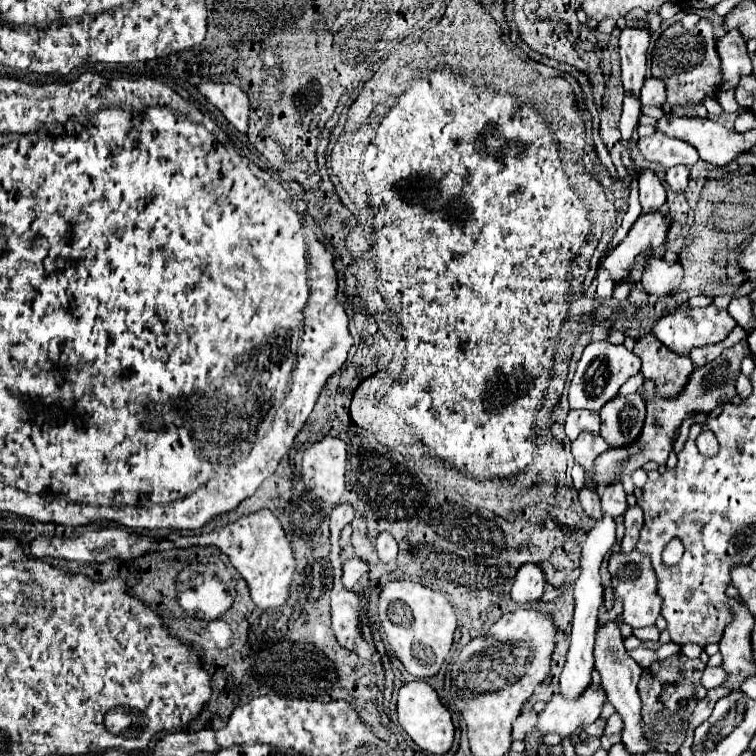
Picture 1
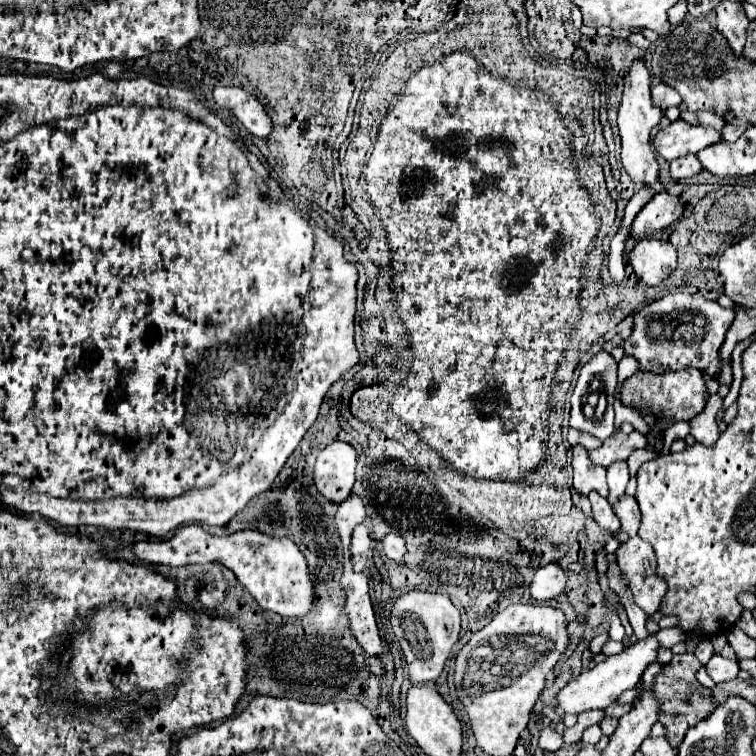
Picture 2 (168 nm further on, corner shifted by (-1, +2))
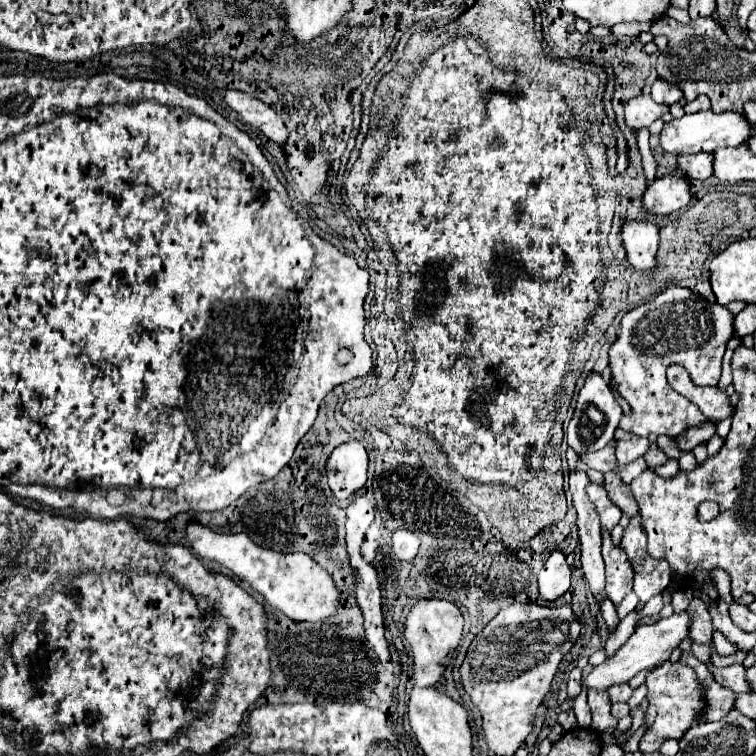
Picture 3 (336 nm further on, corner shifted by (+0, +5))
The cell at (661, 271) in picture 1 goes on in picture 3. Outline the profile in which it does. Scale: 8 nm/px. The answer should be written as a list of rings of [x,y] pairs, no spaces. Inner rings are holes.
[[[626,220],[622,226],[626,258],[636,270],[652,270],[658,250],[658,226],[646,220]]]

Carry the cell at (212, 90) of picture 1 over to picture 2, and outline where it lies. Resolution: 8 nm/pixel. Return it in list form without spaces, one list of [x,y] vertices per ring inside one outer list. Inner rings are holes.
[[[213,87],[213,99],[223,109],[231,111],[249,133],[257,137],[269,135],[271,119],[251,93],[243,91],[241,87]]]

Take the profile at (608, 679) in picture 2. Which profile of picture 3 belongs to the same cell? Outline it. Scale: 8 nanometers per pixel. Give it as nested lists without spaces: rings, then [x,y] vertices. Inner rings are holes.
[[[680,612],[680,614],[672,614],[670,618],[662,618],[656,624],[642,624],[636,628],[636,632],[628,638],[628,642],[606,662],[602,662],[600,666],[596,666],[588,676],[582,678],[582,684],[586,688],[598,688],[598,690],[606,690],[612,684],[624,684],[628,682],[632,676],[636,676],[640,670],[646,668],[654,668],[662,662],[666,662],[672,654],[674,648],[678,648],[678,644],[688,636],[690,630],[690,622],[692,616],[688,612]]]

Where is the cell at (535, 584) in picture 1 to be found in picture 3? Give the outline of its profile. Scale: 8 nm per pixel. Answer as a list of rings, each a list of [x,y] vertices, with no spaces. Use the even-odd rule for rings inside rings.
[[[552,552],[538,576],[538,588],[546,602],[558,600],[570,588],[570,566],[562,552]]]

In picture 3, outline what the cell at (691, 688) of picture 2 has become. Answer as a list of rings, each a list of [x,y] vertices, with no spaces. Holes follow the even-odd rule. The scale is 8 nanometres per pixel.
[[[684,652],[680,662],[688,664],[690,668],[696,670],[698,674],[698,680],[706,686],[706,710],[702,714],[702,720],[706,722],[712,722],[712,720],[722,720],[728,716],[728,712],[734,708],[734,702],[736,702],[736,694],[730,692],[728,688],[722,688],[714,682],[712,674],[708,672],[708,668],[696,660],[696,656],[692,652]]]

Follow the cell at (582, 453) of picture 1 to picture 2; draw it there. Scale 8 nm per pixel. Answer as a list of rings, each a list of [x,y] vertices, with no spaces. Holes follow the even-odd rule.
[[[575,445],[573,449],[573,487],[579,491],[579,495],[587,495],[591,491],[597,491],[601,497],[607,495],[607,481],[605,481],[605,467],[595,465],[589,457],[589,451],[581,445]]]

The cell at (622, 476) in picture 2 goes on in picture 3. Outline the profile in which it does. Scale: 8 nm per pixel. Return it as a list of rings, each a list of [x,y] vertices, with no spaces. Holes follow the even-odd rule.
[[[614,438],[612,444],[616,448],[616,458],[618,458],[620,468],[624,468],[626,464],[644,456],[650,446],[648,438]]]

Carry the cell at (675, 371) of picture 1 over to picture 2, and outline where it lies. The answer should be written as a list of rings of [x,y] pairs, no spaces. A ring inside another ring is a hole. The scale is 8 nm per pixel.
[[[689,367],[685,371],[667,371],[667,373],[653,373],[647,369],[641,369],[633,373],[623,381],[621,385],[621,399],[627,405],[633,405],[637,409],[643,409],[653,417],[653,427],[647,433],[647,451],[655,451],[657,443],[663,441],[665,431],[679,421],[689,421],[697,413],[703,411],[707,395],[705,395],[705,383],[701,373],[695,367]]]

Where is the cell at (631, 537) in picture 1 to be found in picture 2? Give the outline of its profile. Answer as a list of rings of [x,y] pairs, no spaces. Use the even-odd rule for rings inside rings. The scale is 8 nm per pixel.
[[[625,495],[625,497],[613,507],[613,511],[615,511],[617,517],[621,519],[621,531],[623,531],[627,537],[635,537],[637,531],[639,531],[639,523],[641,523],[641,511],[639,511],[639,505],[637,505],[635,497]]]

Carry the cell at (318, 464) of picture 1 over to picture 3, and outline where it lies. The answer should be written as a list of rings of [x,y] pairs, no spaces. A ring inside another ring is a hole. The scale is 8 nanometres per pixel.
[[[346,442],[334,448],[326,464],[328,484],[338,500],[348,500],[360,492],[368,478],[368,452],[358,442]]]

